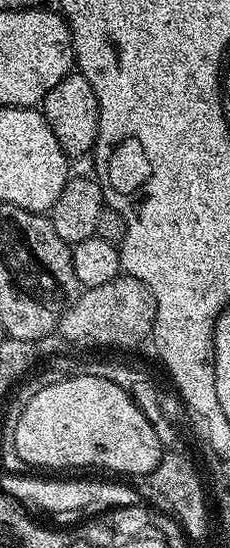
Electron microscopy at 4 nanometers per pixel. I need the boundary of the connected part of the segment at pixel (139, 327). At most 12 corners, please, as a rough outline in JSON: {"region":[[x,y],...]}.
{"region":[[122,274],[84,289],[59,336],[81,348],[152,337],[155,294]]}

